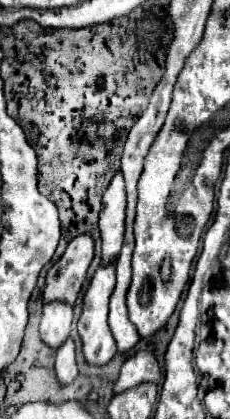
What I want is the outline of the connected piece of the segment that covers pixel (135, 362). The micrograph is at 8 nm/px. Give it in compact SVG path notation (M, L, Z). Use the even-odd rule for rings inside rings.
M139 350L125 360L119 380L115 384L115 392L119 394L135 384L153 382L159 378L161 378L161 366L157 362L157 356L151 350Z

